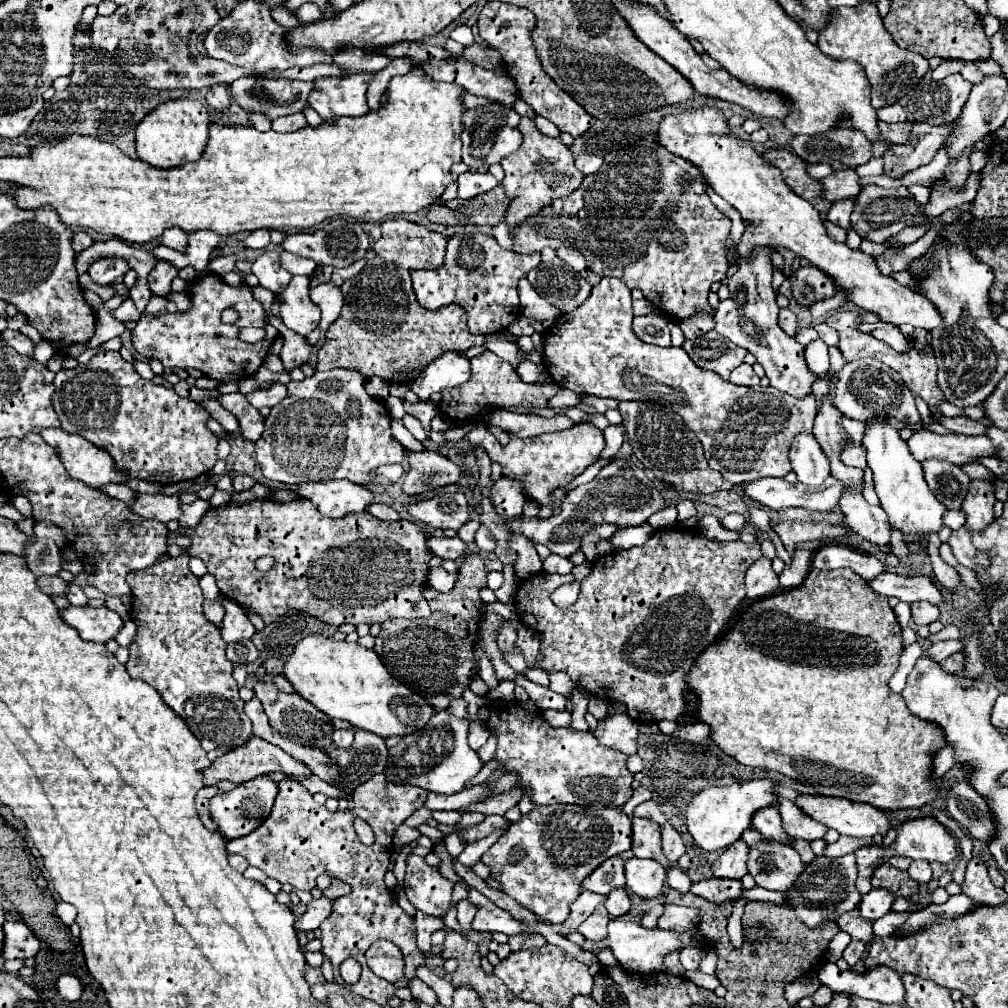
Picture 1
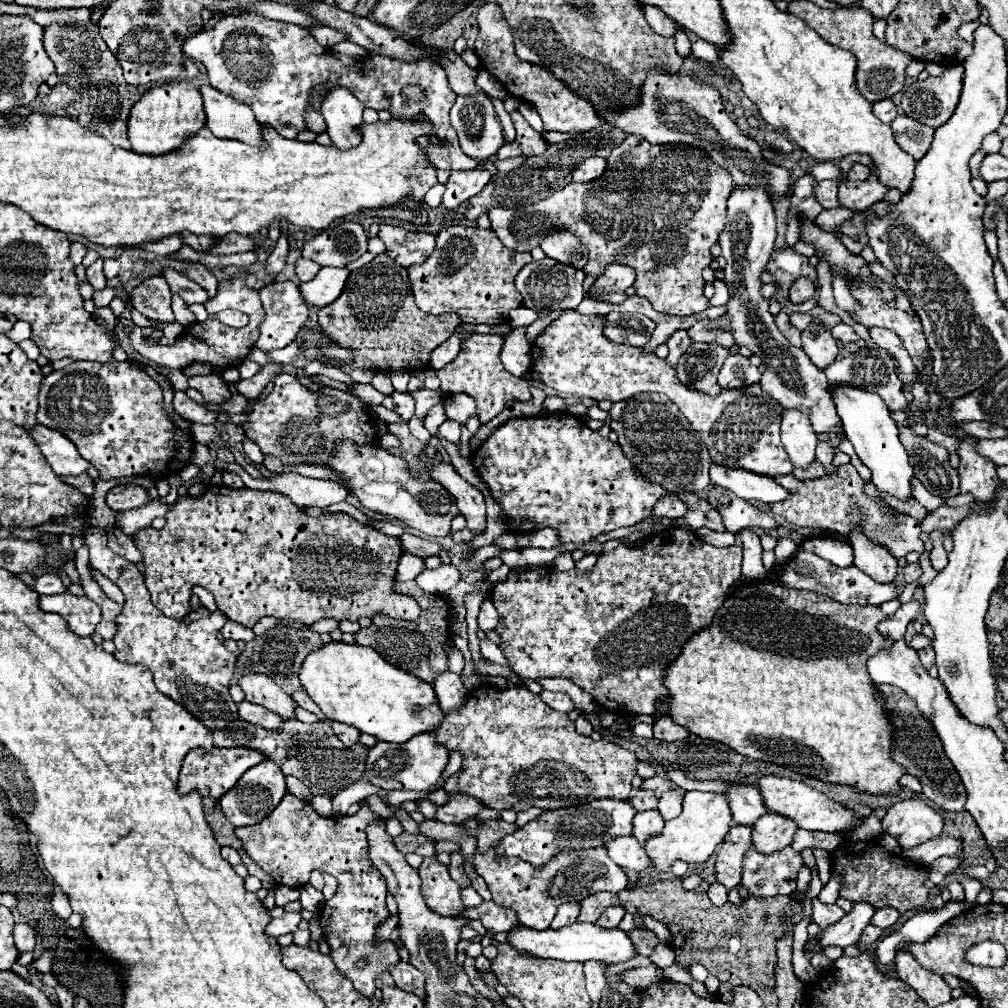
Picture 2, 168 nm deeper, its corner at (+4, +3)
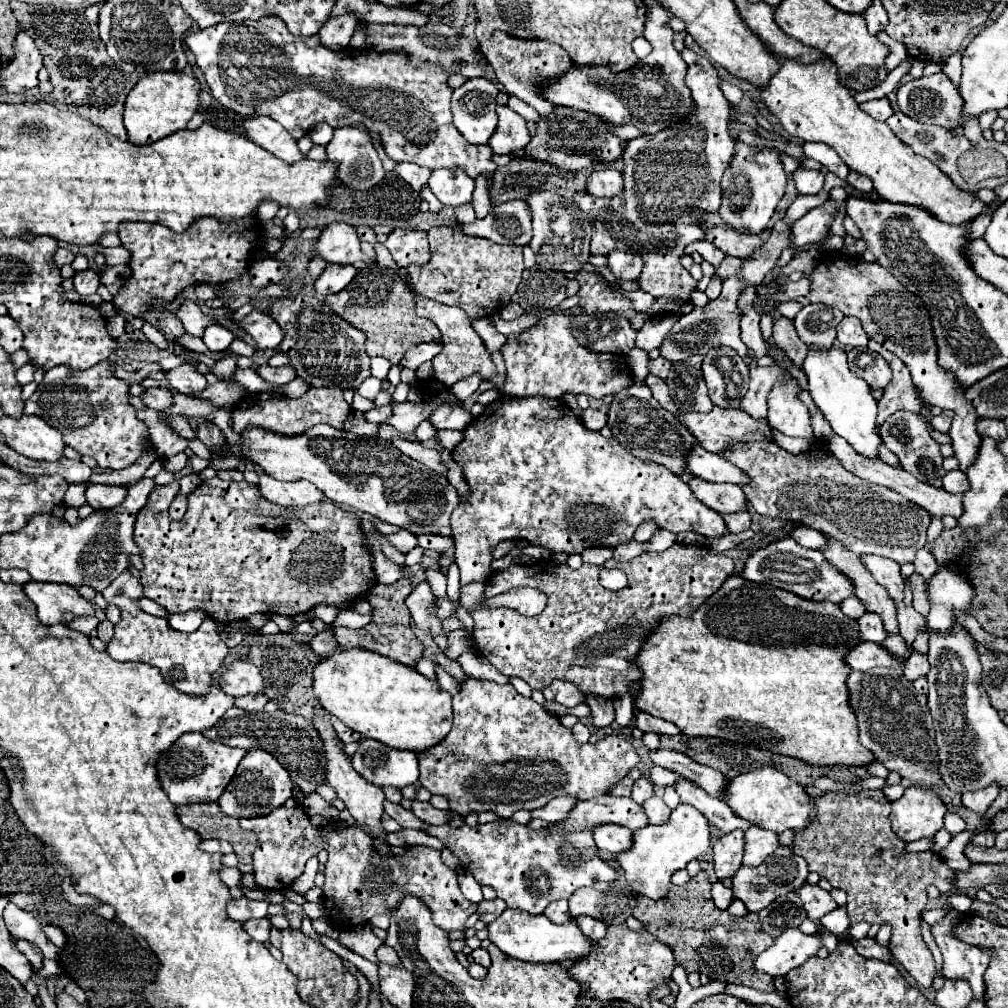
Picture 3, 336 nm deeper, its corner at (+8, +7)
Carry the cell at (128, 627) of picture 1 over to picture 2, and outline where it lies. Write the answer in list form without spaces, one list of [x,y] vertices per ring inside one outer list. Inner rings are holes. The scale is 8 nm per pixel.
[[[101,621],[95,629],[103,639],[113,639],[117,635],[117,623],[115,621]]]

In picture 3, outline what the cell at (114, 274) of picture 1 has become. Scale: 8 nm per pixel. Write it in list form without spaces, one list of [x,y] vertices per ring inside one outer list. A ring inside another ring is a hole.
[[[87,269],[87,271],[81,271],[73,277],[73,287],[79,295],[91,295],[97,291],[99,287],[99,275],[95,269]]]

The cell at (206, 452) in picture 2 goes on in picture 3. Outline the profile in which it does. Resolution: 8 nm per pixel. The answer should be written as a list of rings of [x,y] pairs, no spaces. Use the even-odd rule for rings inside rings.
[[[179,453],[179,455],[173,455],[173,457],[167,457],[167,459],[161,459],[161,465],[165,471],[169,473],[177,473],[181,471],[185,465],[187,465],[187,455],[185,453]]]

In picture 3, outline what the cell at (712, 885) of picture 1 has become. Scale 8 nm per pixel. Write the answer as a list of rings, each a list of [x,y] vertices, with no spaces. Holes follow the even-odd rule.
[[[717,881],[717,883],[713,883],[713,901],[715,901],[715,907],[719,907],[719,909],[727,909],[729,905],[731,905],[731,901],[735,899],[733,897],[733,891],[729,889],[729,887],[725,887],[721,881]]]

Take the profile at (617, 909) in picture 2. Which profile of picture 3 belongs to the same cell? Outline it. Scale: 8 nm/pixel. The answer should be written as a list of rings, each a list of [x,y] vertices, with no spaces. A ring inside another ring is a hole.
[[[587,915],[575,919],[577,921],[577,927],[581,929],[581,933],[587,937],[587,939],[593,939],[593,941],[599,941],[603,939],[605,931],[607,931],[607,923],[599,921],[599,919],[591,919]]]

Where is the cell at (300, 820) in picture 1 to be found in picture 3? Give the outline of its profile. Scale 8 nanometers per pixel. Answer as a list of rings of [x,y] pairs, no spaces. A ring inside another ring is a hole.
[[[289,799],[283,807],[277,807],[275,811],[271,811],[265,817],[253,817],[253,819],[241,819],[239,821],[243,829],[253,829],[255,833],[259,833],[259,847],[253,853],[253,873],[255,873],[255,883],[261,889],[273,889],[277,891],[277,881],[283,885],[289,885],[291,881],[295,881],[295,877],[289,877],[289,859],[309,859],[313,855],[317,855],[319,851],[327,851],[329,853],[329,861],[325,863],[325,883],[329,883],[329,911],[327,917],[329,921],[333,921],[335,925],[363,925],[367,923],[373,915],[381,915],[381,913],[391,913],[395,909],[395,905],[399,905],[399,901],[407,895],[413,895],[417,899],[421,899],[427,909],[433,915],[433,923],[437,927],[441,927],[443,931],[463,931],[465,929],[465,921],[469,915],[473,915],[477,911],[475,903],[469,903],[457,883],[457,873],[453,869],[449,869],[443,861],[441,861],[441,851],[431,849],[431,847],[423,847],[423,845],[413,845],[407,847],[403,855],[379,855],[379,851],[375,849],[371,837],[367,837],[367,833],[363,833],[361,829],[327,829],[325,827],[313,827],[309,817],[303,813],[303,807],[295,801]]]

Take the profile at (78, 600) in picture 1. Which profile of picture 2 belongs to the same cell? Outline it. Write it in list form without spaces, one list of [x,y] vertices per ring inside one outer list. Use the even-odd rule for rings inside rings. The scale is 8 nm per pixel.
[[[51,573],[37,577],[33,589],[35,589],[39,595],[61,595],[61,593],[67,591],[67,587],[63,585],[61,577],[59,577],[59,575],[51,575]]]

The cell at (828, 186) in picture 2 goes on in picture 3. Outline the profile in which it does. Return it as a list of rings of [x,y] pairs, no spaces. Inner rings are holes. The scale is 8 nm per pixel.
[[[797,169],[793,173],[795,187],[801,195],[817,195],[823,189],[825,173],[823,171],[811,171],[811,169]]]

